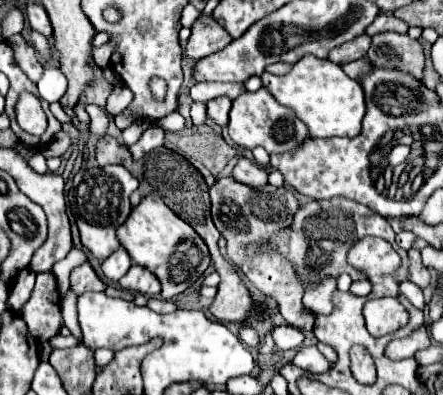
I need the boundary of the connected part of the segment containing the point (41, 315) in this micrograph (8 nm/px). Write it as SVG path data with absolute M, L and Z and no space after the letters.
M52 272L36 274L36 286L30 300L22 306L20 314L30 328L30 334L40 340L50 340L62 326L60 294Z

